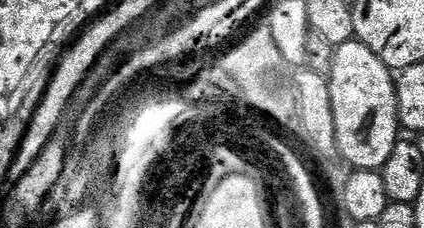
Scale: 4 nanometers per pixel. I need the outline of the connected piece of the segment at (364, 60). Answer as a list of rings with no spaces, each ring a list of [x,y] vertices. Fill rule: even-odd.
[[[344,43],[333,52],[333,64],[328,73],[331,89],[331,113],[335,117],[337,154],[346,159],[350,168],[359,171],[380,171],[391,157],[391,149],[399,142],[401,122],[397,108],[397,85],[389,70],[367,45]]]

